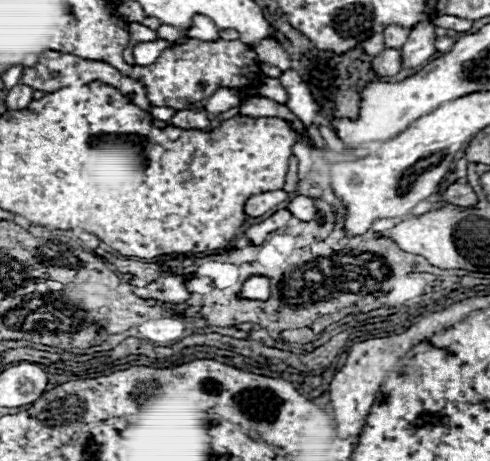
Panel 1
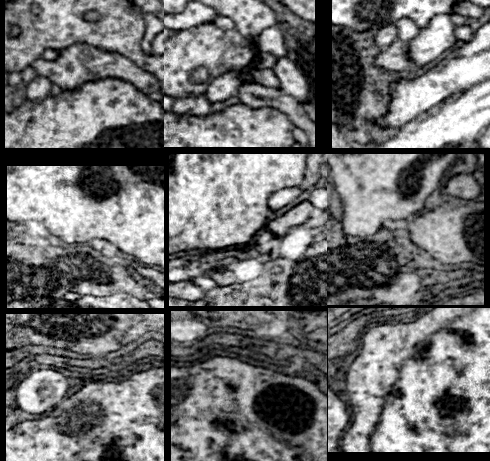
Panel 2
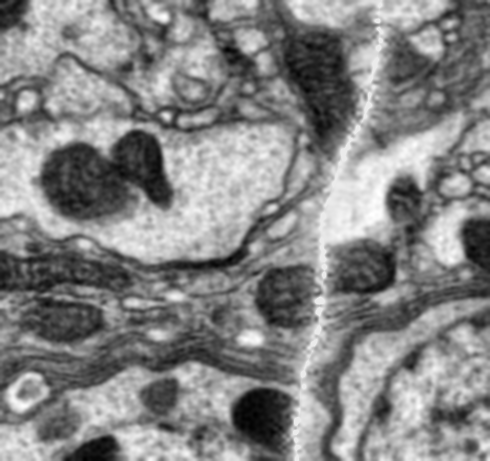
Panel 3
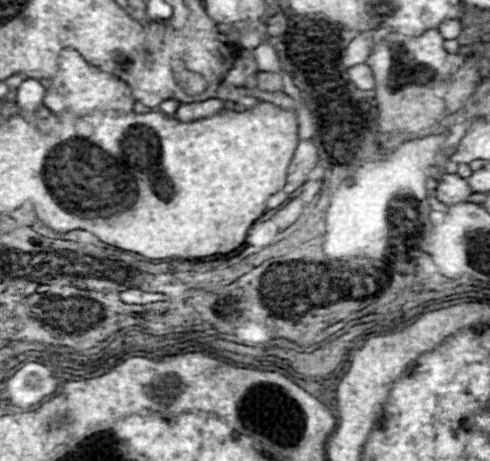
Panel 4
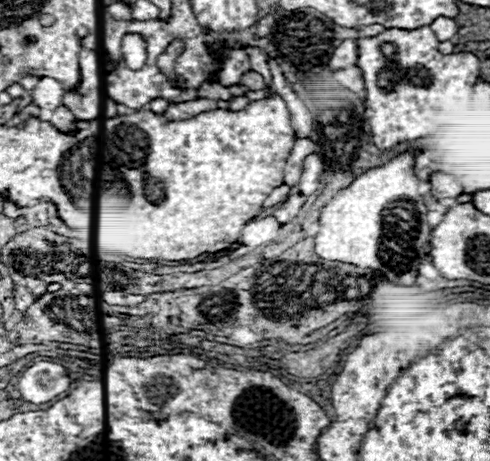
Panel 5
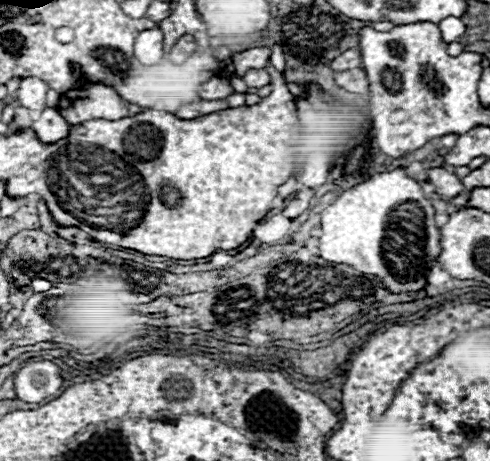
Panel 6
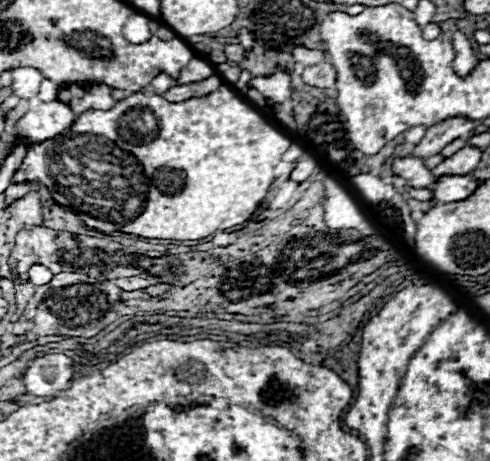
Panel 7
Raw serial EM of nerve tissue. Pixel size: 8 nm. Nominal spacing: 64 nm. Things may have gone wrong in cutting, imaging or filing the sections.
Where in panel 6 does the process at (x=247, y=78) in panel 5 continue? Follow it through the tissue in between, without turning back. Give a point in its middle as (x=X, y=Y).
(x=258, y=79)

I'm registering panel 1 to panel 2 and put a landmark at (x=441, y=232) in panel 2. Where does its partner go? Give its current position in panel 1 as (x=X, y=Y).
(x=435, y=239)

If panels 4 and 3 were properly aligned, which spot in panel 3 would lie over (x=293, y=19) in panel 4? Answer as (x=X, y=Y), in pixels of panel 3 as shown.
(x=292, y=26)

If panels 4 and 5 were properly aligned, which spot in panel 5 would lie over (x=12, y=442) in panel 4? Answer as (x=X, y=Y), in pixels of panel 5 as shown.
(x=20, y=442)

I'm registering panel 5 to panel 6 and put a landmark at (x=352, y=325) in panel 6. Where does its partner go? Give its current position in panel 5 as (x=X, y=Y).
(x=345, y=325)

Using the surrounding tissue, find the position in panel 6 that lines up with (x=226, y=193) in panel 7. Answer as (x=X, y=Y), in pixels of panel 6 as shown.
(x=228, y=214)

